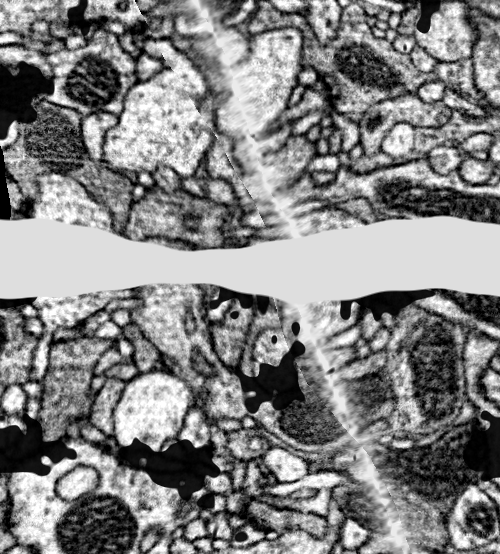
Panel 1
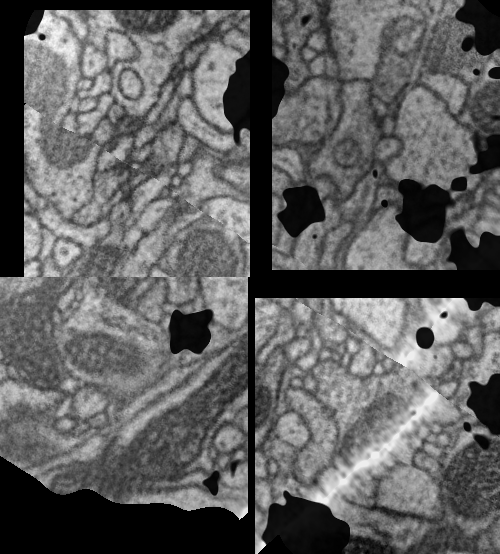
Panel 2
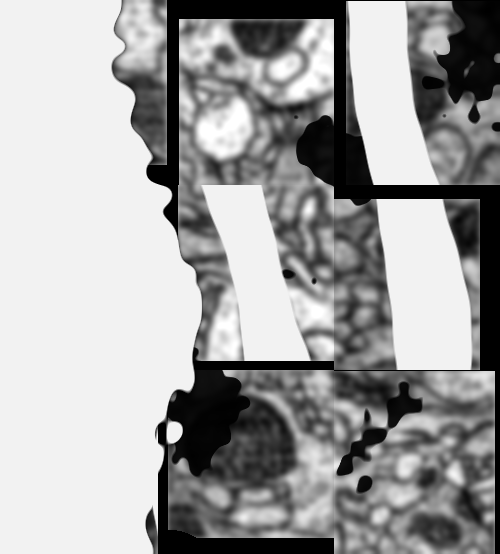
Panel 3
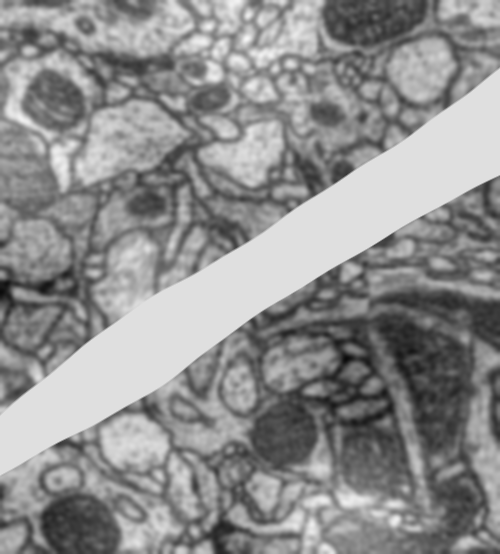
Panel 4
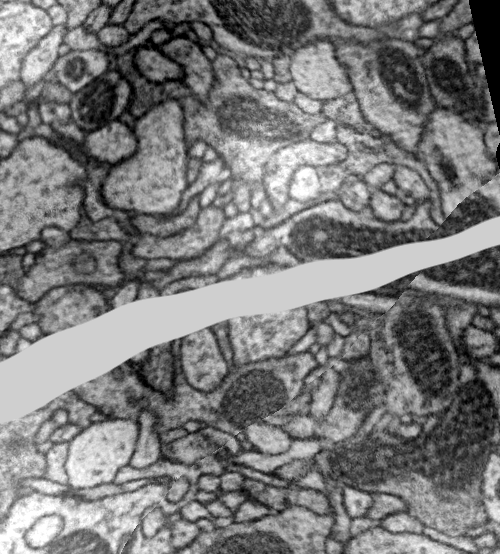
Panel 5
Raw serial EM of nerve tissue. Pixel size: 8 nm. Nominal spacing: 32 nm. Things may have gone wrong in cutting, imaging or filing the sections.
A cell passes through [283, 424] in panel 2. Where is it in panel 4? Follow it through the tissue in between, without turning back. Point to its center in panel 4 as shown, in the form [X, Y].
[402, 250]

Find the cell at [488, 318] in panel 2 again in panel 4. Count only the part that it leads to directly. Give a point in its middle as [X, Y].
[235, 62]

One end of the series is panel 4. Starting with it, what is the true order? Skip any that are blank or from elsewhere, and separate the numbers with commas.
4, 3, 1, 5, 2

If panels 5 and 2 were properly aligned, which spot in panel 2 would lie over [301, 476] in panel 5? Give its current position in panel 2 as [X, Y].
[114, 219]

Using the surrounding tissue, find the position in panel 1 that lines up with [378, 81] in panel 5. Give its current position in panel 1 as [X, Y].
[497, 55]

